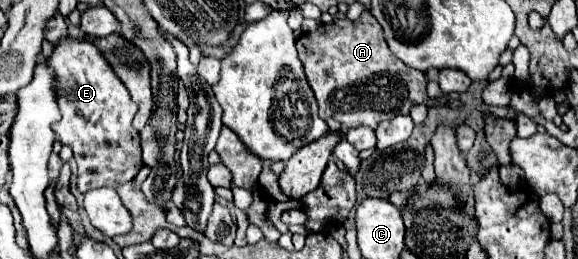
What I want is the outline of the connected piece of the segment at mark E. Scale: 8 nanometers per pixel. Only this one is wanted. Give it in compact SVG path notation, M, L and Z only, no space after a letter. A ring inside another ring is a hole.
M68 36L56 44L48 64L56 72L58 106L62 112L62 120L54 126L56 140L74 150L80 192L102 186L118 188L134 180L144 166L140 136L138 130L132 128L138 106L116 74L112 74L100 50L96 50L90 40L74 40Z

